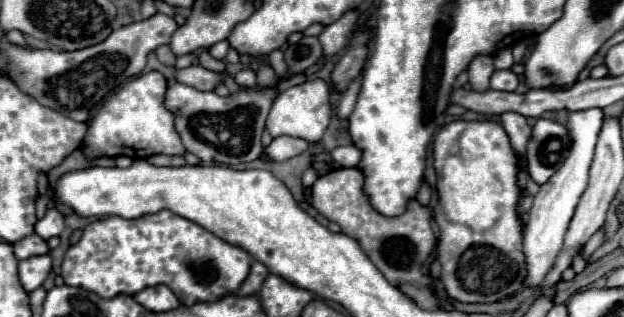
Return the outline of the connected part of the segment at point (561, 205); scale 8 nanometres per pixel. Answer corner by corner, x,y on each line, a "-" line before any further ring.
602,108
576,110
576,112
568,112
566,116
564,126
568,128
572,136
570,154
564,160
562,168
546,184
540,186
540,192
534,196
534,202
528,214
528,224
526,224
526,234
524,234
524,256
528,264
526,286
536,286
538,280
542,280
542,276
546,276
546,272
554,266
554,260
562,248
566,228
574,216
576,204
588,186
588,170
592,164
594,146
596,146
602,122
604,122

